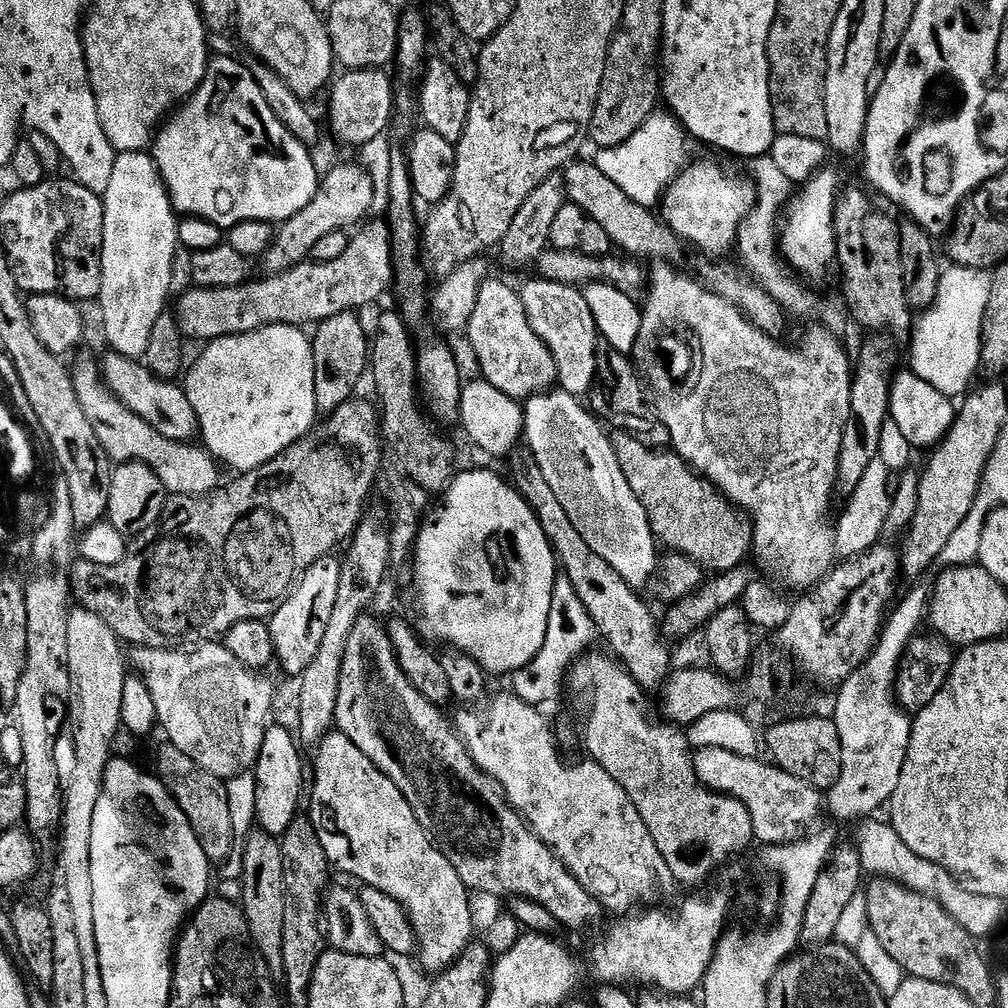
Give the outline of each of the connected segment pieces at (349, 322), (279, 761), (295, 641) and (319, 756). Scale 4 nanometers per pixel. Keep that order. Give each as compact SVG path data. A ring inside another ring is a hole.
M343 312L334 314L334 318L326 318L321 324L315 325L311 333L312 353L314 354L314 398L316 410L320 414L331 414L338 410L347 400L357 395L356 387L360 379L365 379L370 368L370 335L362 330L362 322L359 321L356 312Z
M273 723L266 730L262 750L254 765L256 772L256 820L259 831L268 832L277 838L283 837L296 819L300 808L300 787L305 787L306 772L300 761L301 745L282 725Z
M335 555L324 556L300 579L300 584L286 598L286 602L267 621L270 634L274 638L275 659L292 675L299 678L314 662L318 646L322 646L322 637L326 635L326 626L330 626L330 614L334 614L334 601L338 599L341 561Z
M333 730L324 737L324 741L315 749L316 773L311 773L310 788L312 784L312 813L310 819L314 830L318 834L318 842L322 842L322 850L326 850L326 858L333 869L345 872L356 880L361 880L361 885L382 890L382 894L390 894L408 912L408 921L412 929L416 931L416 943L418 945L418 957L420 964L431 974L439 974L448 969L457 958L466 950L466 946L473 943L472 936L472 904L468 901L470 890L458 878L458 870L450 866L450 862L436 847L431 836L424 831L424 827L418 822L410 802L346 738L346 734L339 730Z

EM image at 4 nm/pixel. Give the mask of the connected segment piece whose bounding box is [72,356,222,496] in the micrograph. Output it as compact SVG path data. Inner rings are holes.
M82 357L77 362L76 368L74 364L72 381L74 382L74 394L78 394L78 402L82 402L82 414L86 414L86 422L90 422L90 426L94 426L94 434L98 434L98 442L102 442L102 450L106 450L106 454L113 462L148 464L150 470L154 470L154 474L158 474L162 486L173 496L208 496L221 487L220 471L222 468L216 457L199 443L166 438L162 434L158 434L158 430L154 430L154 426L150 426L150 422L138 418L138 414L134 414L134 410L130 410L108 389L104 382L101 365L97 361L95 364L90 357Z

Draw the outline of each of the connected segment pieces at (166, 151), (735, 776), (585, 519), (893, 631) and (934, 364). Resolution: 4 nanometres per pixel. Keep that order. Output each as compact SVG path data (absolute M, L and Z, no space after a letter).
M213 55L209 59L198 90L159 129L150 155L156 161L177 213L184 218L217 224L225 230L247 220L289 220L310 203L322 179L321 173L316 173L313 153L274 116L249 69L228 56Z
M697 748L692 757L694 774L701 784L705 784L714 792L721 792L723 796L732 796L748 807L750 822L754 822L756 840L762 842L761 845L793 844L794 841L801 839L813 827L811 824L819 818L820 808L822 812L822 796L817 789L802 782L802 778L794 778L794 774L786 774L786 770L776 767L775 763L767 763L763 764L756 756L739 756L730 754L730 750L717 748Z
M559 390L539 392L537 396L530 397L523 405L523 439L534 454L538 466L542 466L542 474L554 490L554 498L562 502L570 522L574 522L574 530L582 534L583 540L590 545L590 550L594 550L602 562L610 562L610 566L622 574L632 589L644 590L648 583L648 587L653 583L658 572L656 535L652 533L642 502L638 502L634 490L630 490L630 482L626 482L626 474L622 474L622 466L618 466L611 435L605 425L585 405L584 409L580 404L583 403L577 397Z
M920 582L912 586L904 601L891 609L868 661L858 666L835 693L834 719L838 738L842 738L842 774L838 774L835 786L827 789L826 808L840 820L860 822L879 813L876 811L891 801L898 778L902 778L902 766L910 750L913 717L896 702L896 675L906 646L921 631L920 623L925 623L929 601L928 584Z
M979 268L949 269L941 271L934 302L919 313L910 333L910 368L918 378L930 382L934 390L950 398L960 398L973 387L972 379L977 379L980 370L980 339L986 301L990 298L990 276Z

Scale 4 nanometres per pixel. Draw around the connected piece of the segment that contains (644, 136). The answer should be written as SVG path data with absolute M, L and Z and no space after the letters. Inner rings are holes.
M663 111L653 112L643 126L622 142L622 146L599 149L594 156L598 170L602 170L606 178L612 179L627 196L634 198L634 202L651 209L661 203L665 188L684 171L690 160L689 141L680 121Z

